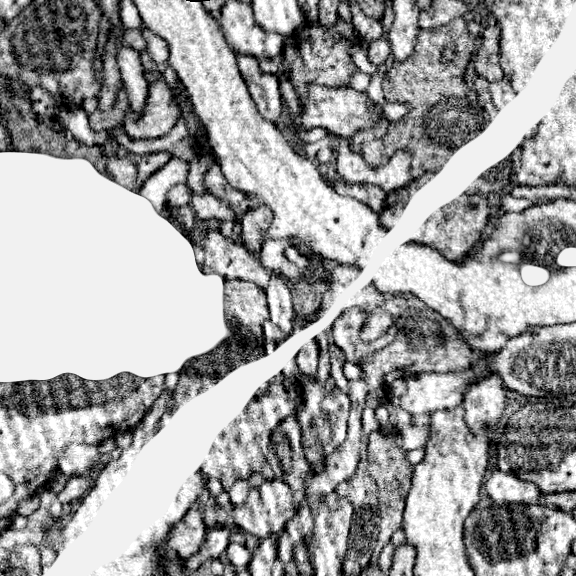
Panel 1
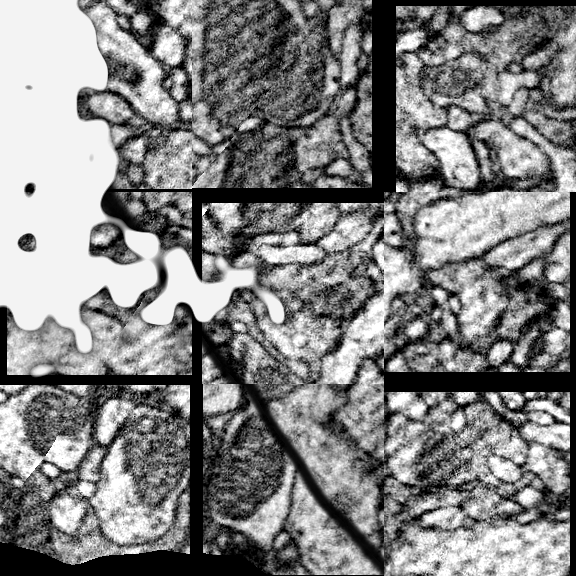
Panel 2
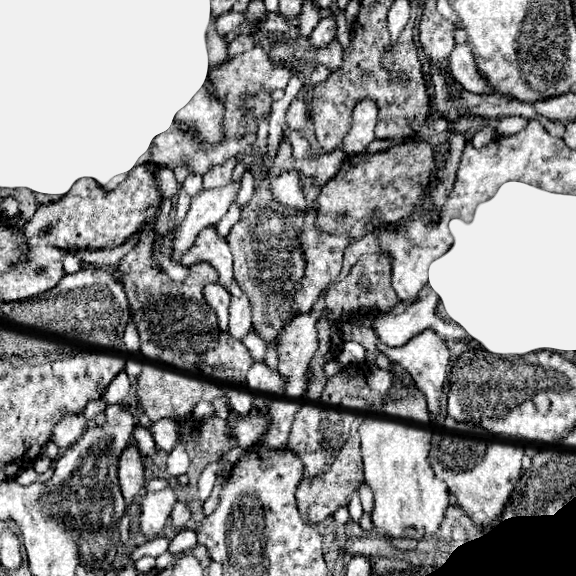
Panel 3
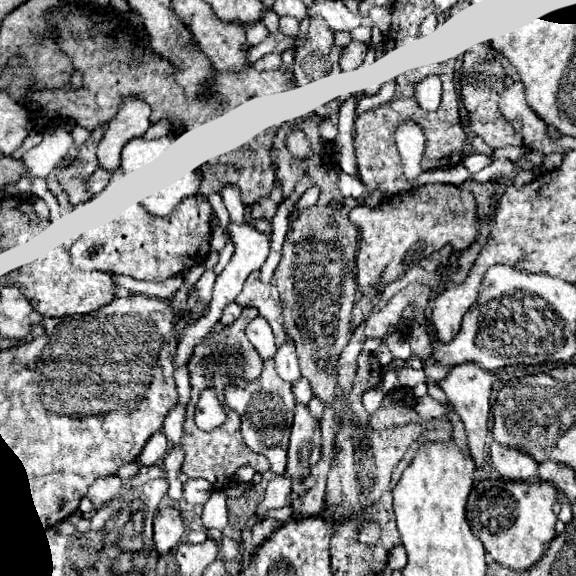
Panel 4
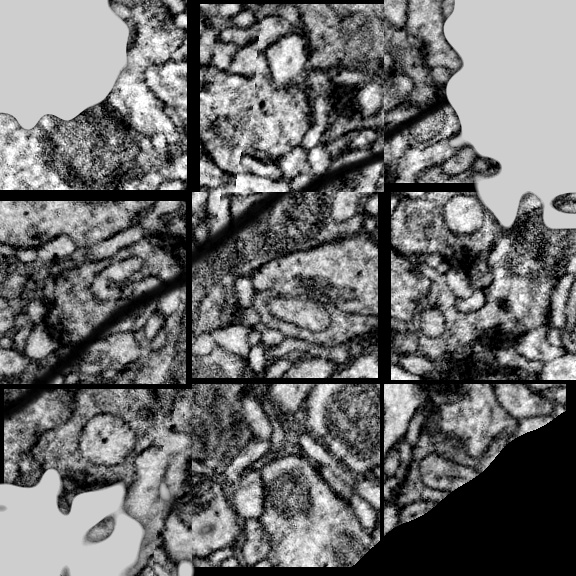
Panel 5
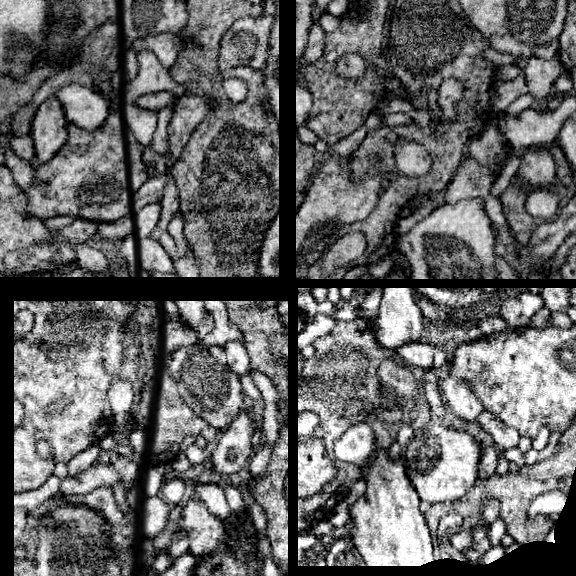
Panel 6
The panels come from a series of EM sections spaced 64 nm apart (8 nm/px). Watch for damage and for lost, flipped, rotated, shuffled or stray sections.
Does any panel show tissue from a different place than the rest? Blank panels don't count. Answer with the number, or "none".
none

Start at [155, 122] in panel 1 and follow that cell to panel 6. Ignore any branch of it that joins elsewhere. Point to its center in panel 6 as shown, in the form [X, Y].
[48, 130]

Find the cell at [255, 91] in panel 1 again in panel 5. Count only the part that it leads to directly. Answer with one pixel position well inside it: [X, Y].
[424, 18]

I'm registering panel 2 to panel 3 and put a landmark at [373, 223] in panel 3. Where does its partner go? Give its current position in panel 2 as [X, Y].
[331, 392]

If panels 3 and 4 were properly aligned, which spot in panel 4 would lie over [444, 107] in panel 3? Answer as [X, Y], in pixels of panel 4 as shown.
[488, 144]

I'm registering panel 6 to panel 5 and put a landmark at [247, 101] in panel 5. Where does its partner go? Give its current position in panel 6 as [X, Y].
[81, 158]

